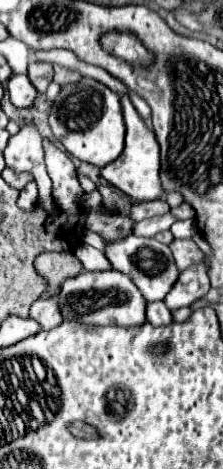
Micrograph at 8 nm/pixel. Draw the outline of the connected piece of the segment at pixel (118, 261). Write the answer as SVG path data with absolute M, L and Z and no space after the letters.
M129 235L129 239L121 239L117 243L107 245L107 259L111 261L113 269L117 269L117 271L121 271L133 279L133 283L139 287L139 291L143 293L143 297L149 303L151 301L163 301L179 277L179 269L175 265L175 259L171 255L169 245L159 243L157 239Z

